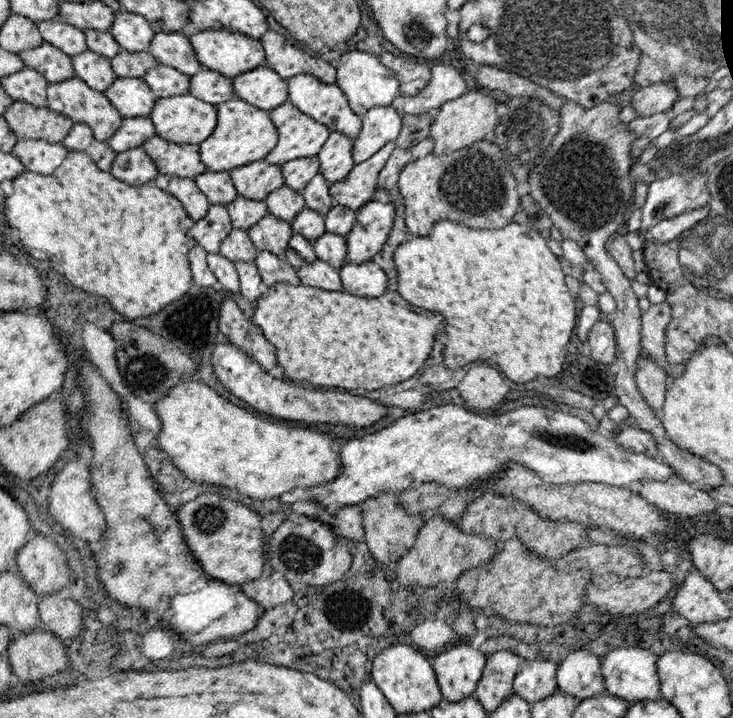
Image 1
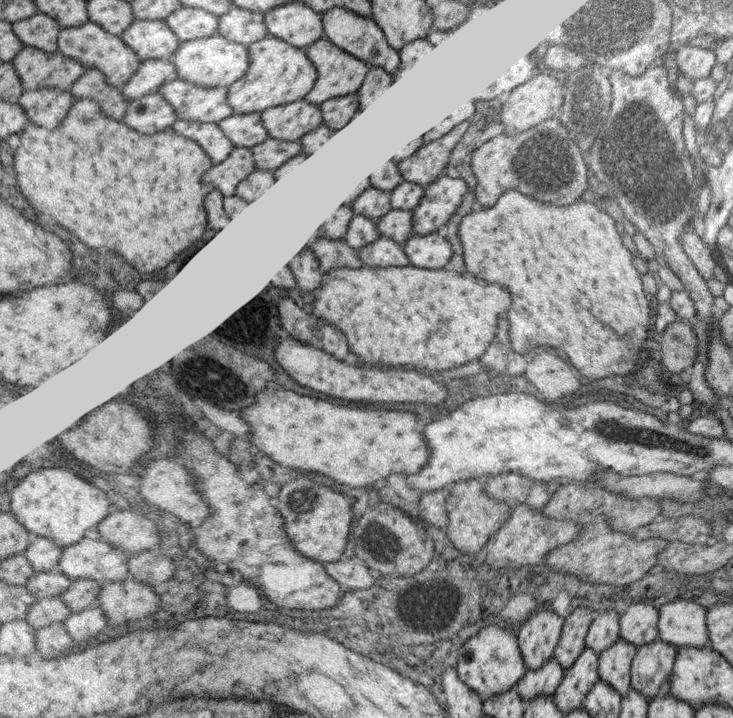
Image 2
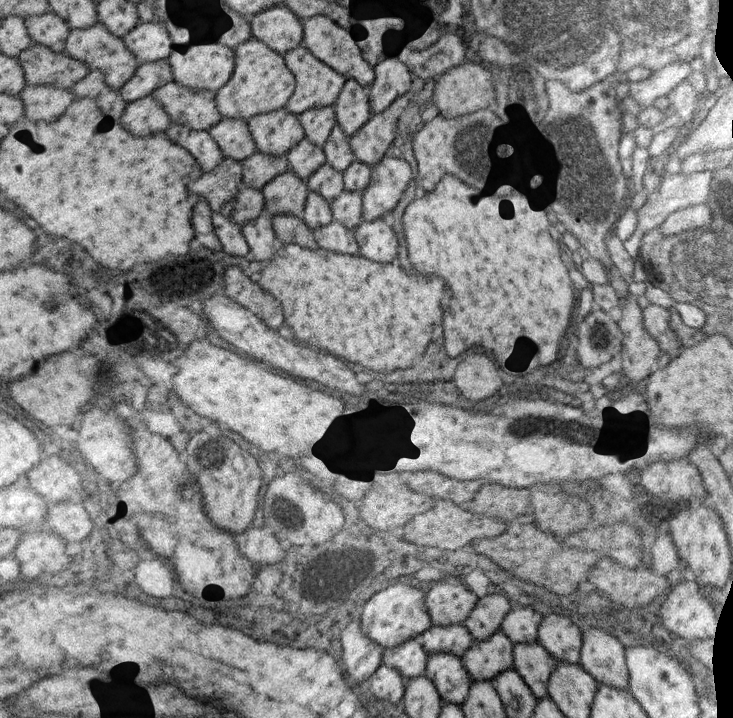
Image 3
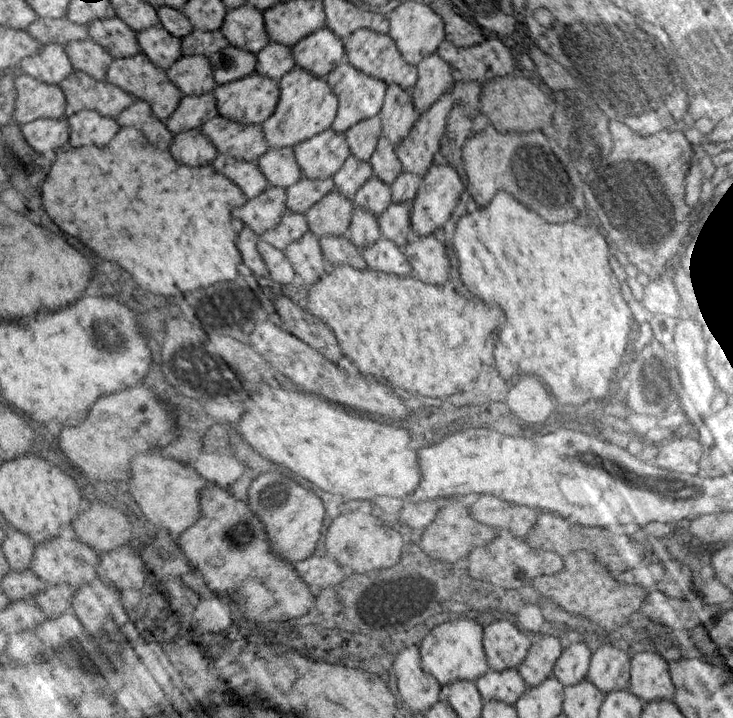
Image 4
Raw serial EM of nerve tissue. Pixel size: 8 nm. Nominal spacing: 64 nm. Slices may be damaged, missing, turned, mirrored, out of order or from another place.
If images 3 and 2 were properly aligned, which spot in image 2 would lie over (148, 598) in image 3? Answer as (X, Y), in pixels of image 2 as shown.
(237, 613)

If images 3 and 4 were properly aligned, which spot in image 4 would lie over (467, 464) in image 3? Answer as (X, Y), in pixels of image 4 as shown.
(520, 492)

